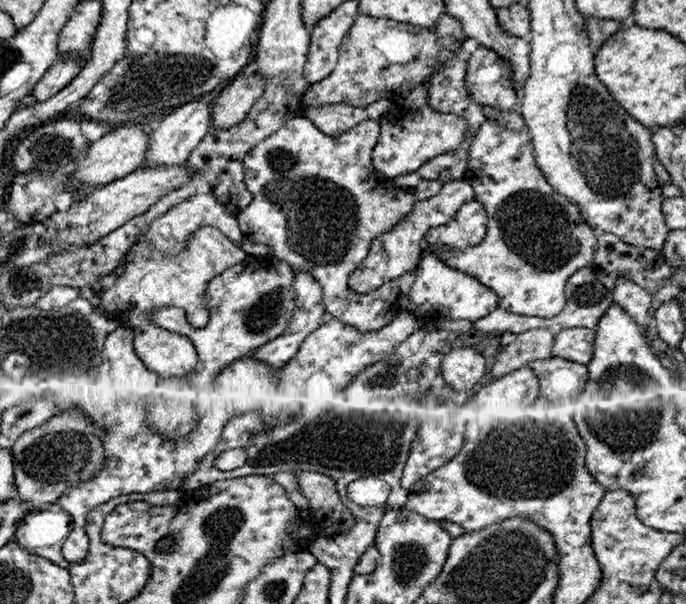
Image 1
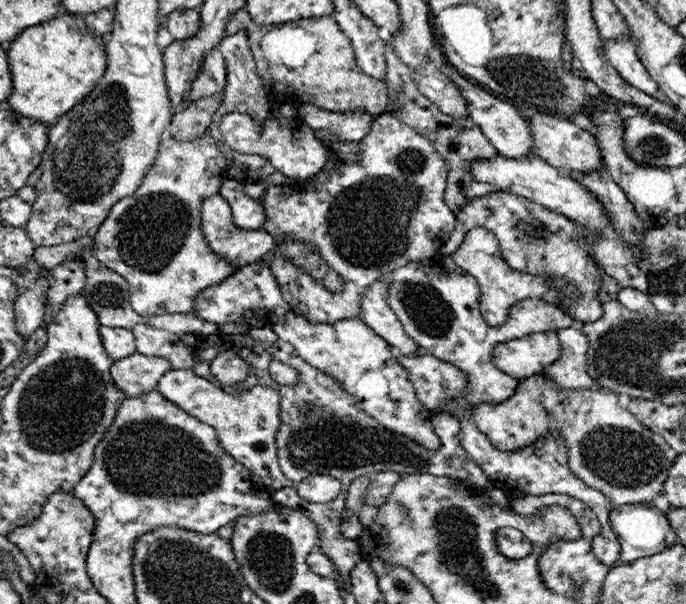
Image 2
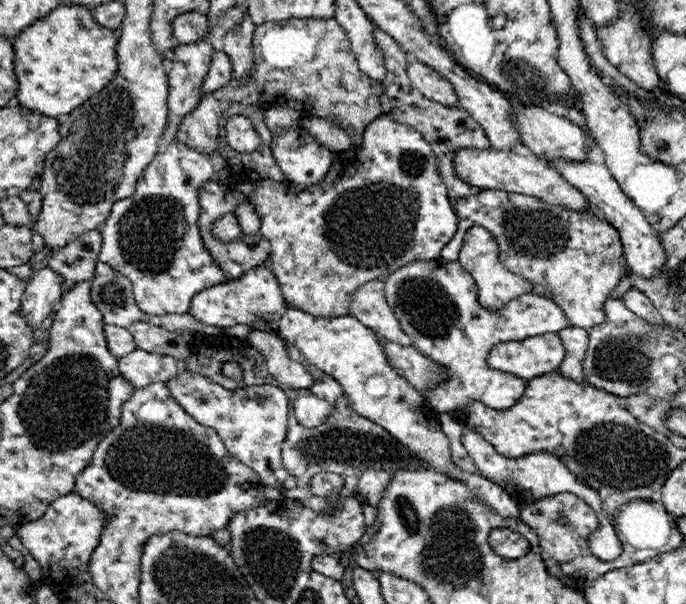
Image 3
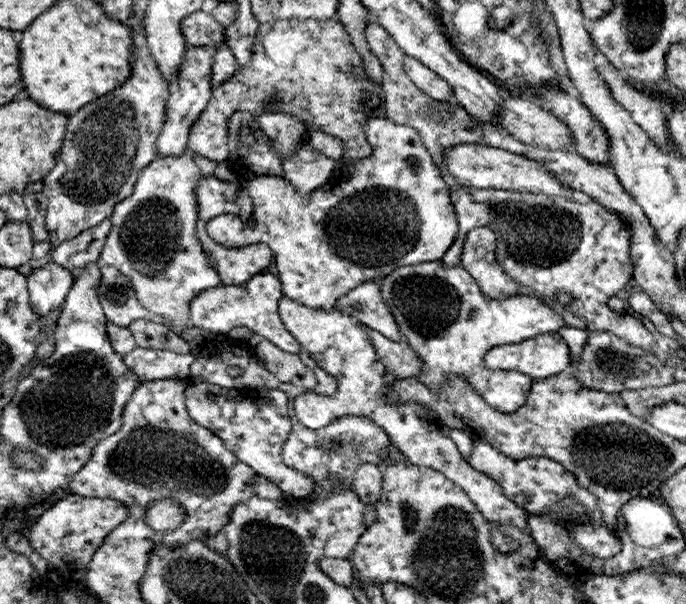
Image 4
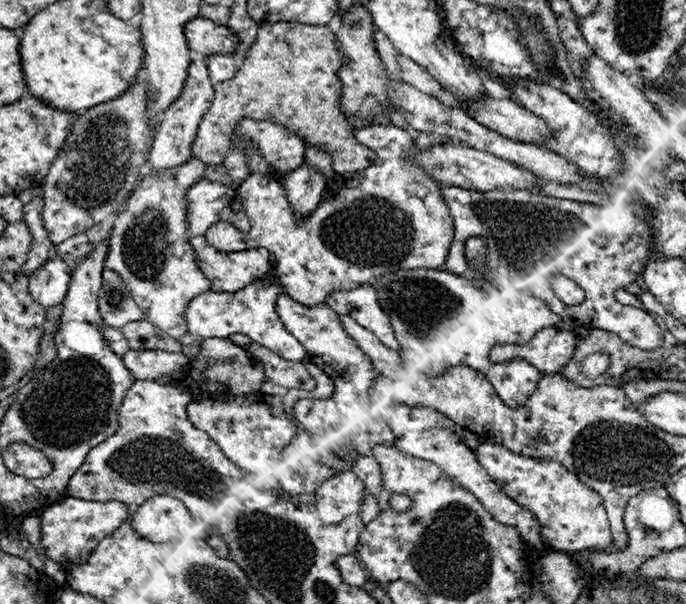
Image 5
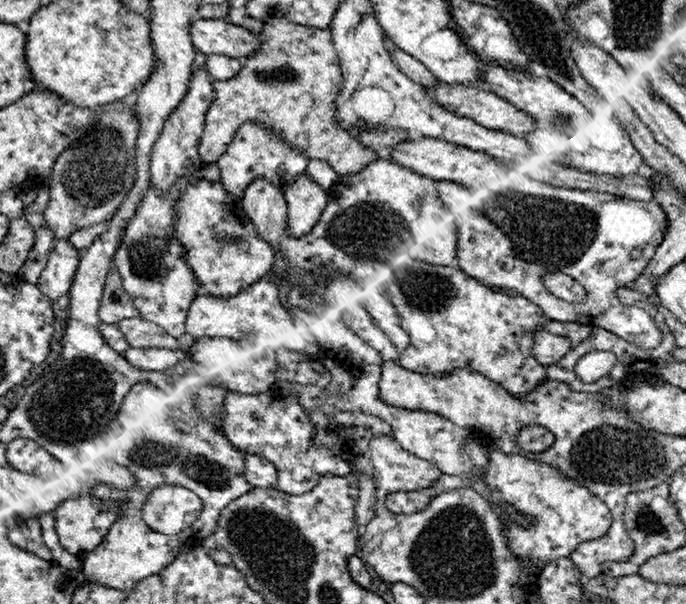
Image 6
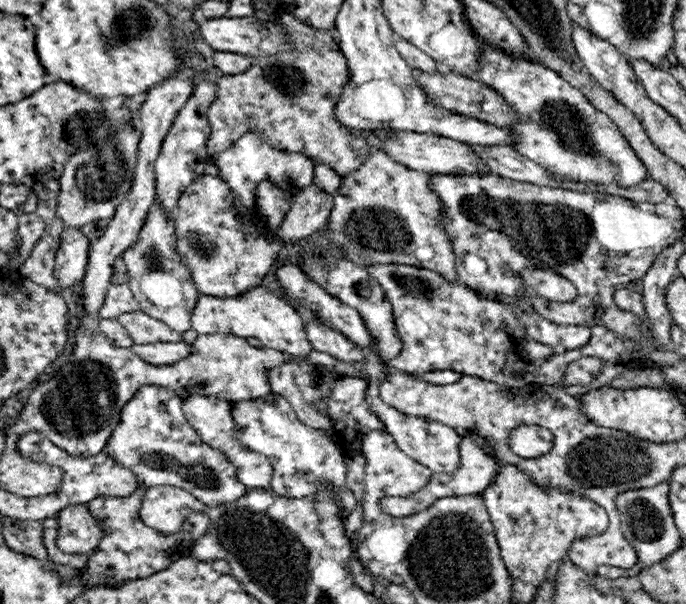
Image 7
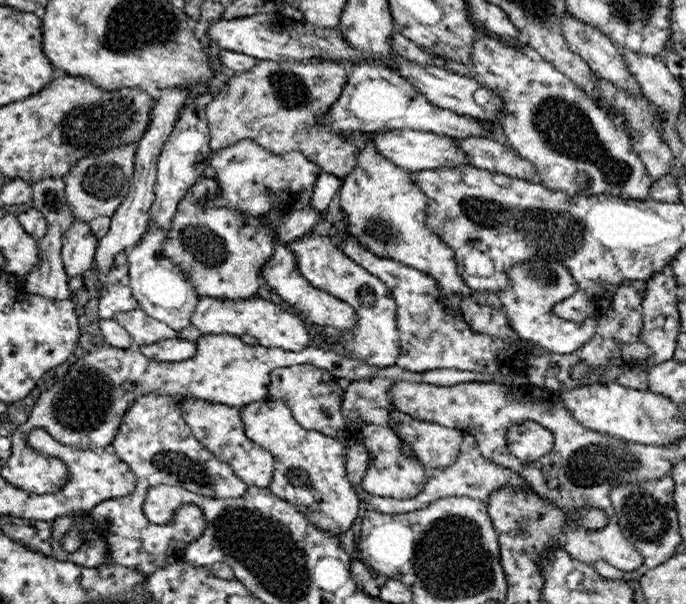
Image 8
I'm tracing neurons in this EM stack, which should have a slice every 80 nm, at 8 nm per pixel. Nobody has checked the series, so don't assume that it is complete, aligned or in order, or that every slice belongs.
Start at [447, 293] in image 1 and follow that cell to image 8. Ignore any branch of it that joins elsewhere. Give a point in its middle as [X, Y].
[274, 327]

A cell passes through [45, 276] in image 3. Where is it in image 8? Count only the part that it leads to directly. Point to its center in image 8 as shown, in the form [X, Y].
[80, 245]

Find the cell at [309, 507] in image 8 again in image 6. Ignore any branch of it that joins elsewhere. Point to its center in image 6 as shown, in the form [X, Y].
[274, 425]

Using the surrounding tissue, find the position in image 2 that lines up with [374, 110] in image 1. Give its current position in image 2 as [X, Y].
[316, 110]

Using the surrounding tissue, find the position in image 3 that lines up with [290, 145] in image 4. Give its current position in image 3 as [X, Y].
[290, 145]

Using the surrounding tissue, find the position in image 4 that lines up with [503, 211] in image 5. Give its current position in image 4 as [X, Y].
[507, 207]

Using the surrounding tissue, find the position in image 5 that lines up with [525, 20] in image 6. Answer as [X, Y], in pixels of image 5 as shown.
[526, 21]

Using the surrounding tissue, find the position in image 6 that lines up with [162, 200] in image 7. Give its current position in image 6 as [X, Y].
[157, 203]

